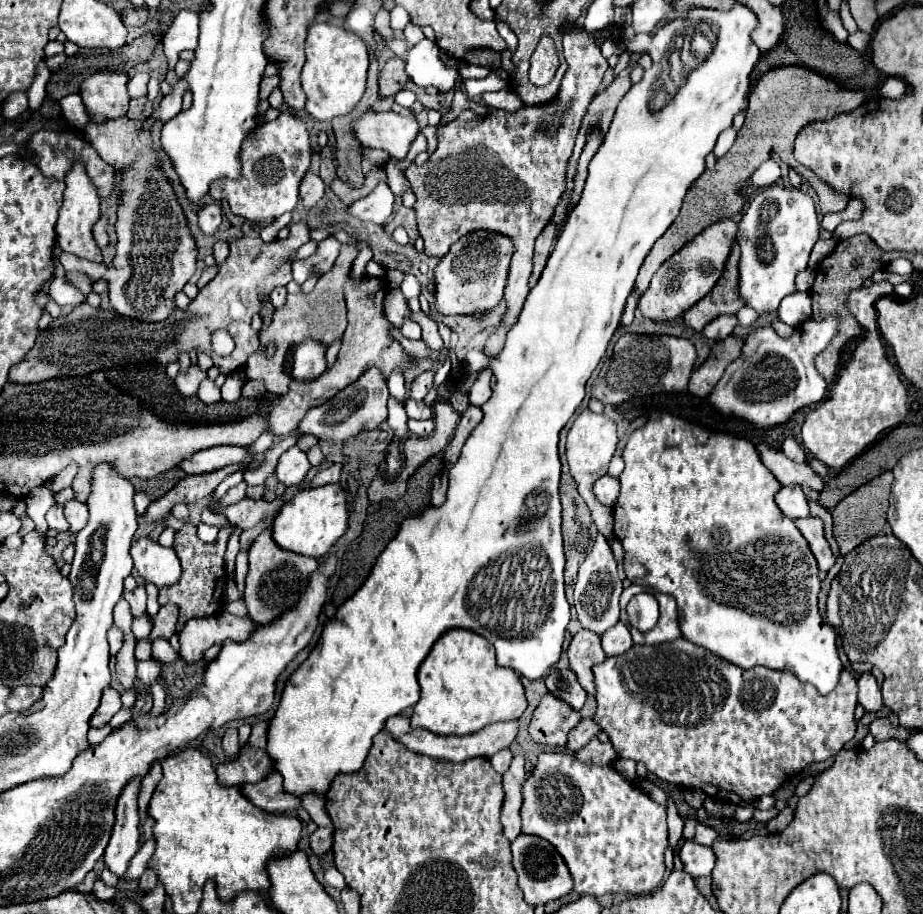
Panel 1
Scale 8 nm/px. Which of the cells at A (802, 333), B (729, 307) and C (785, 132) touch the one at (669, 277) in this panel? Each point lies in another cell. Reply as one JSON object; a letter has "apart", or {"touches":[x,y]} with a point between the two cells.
{"A":"apart","B":{"touches":[716,281]},"C":{"touches":[682,247]}}

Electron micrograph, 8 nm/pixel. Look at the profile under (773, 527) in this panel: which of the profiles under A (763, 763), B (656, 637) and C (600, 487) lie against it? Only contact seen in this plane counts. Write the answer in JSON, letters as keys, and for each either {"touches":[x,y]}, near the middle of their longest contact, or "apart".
{"A":{"touches":[763,666]},"B":{"touches":[676,608]},"C":{"touches":[618,493]}}

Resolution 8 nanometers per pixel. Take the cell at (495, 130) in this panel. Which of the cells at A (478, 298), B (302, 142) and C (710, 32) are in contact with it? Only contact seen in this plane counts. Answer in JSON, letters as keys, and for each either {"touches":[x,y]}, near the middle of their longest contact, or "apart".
{"A":{"touches":[475,232]},"B":"apart","C":{"touches":[508,331]}}

